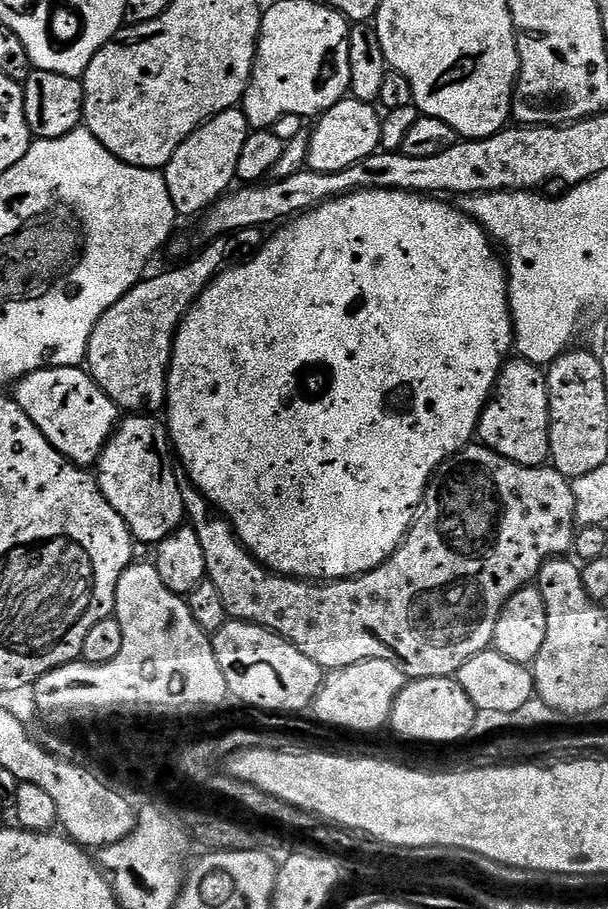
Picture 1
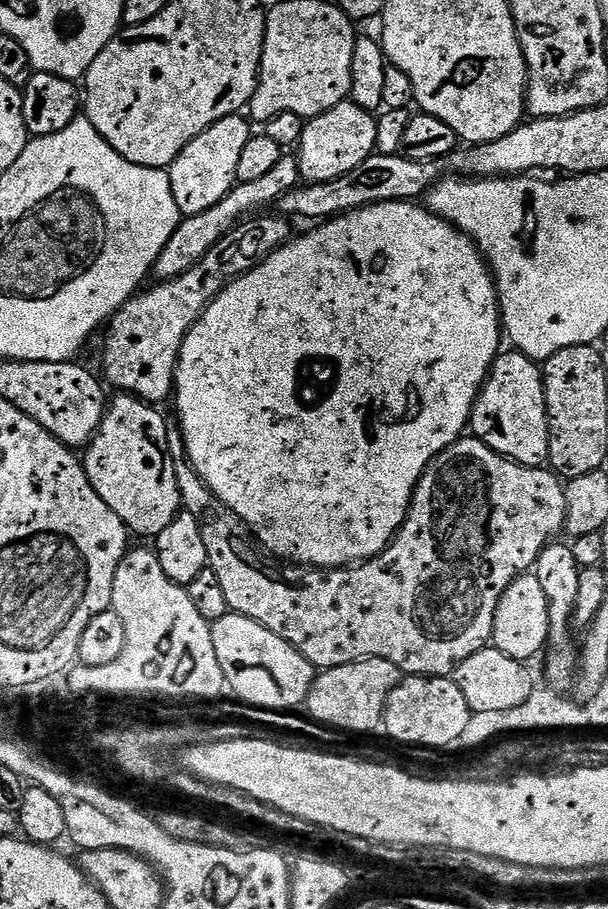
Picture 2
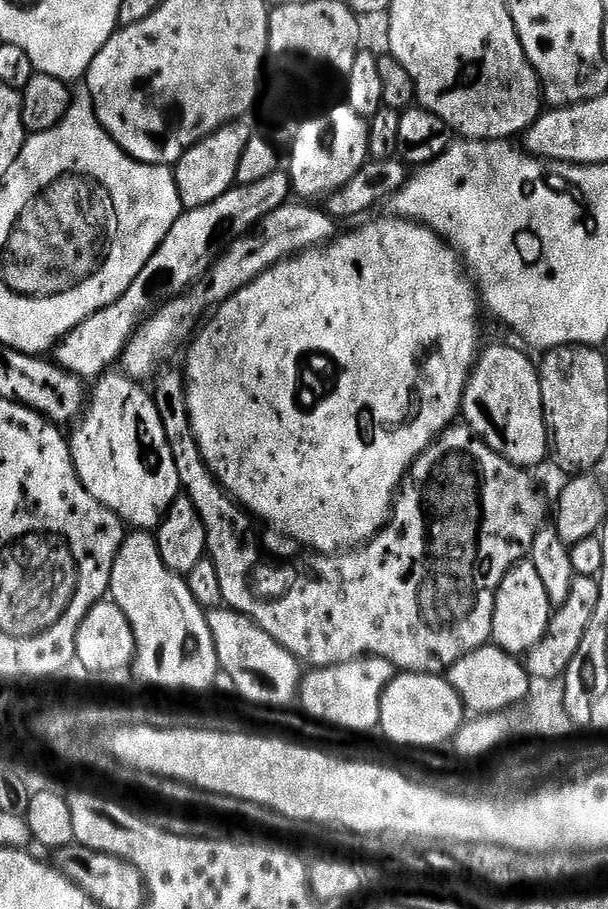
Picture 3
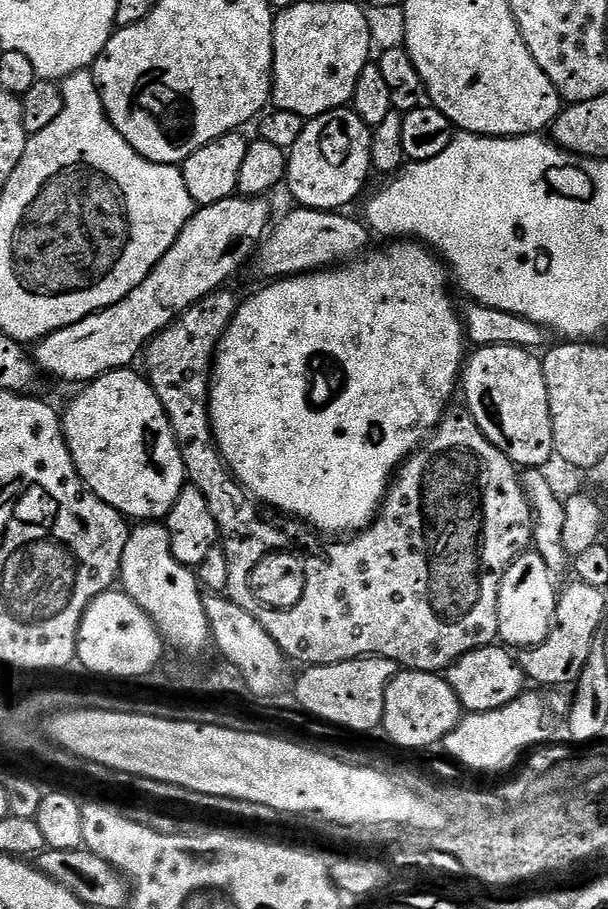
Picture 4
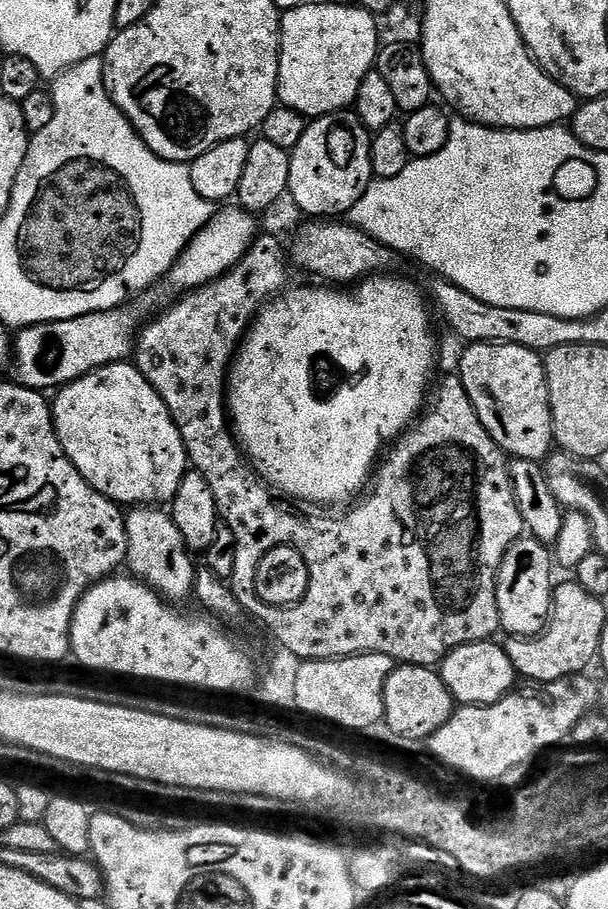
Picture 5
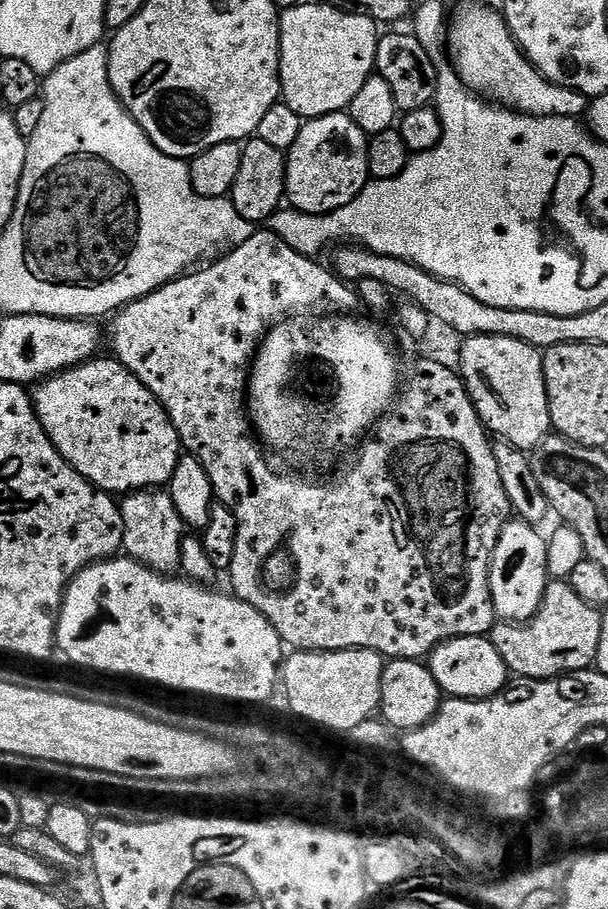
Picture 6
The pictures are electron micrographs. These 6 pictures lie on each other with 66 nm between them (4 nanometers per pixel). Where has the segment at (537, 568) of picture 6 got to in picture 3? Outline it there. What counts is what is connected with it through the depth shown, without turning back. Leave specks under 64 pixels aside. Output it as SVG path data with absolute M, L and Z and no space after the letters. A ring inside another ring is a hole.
M531 562L515 564L506 578L502 578L496 591L491 643L514 657L523 657L534 646L538 646L538 642L544 640L553 611L554 606L546 594L546 585L542 583L538 570L534 570Z

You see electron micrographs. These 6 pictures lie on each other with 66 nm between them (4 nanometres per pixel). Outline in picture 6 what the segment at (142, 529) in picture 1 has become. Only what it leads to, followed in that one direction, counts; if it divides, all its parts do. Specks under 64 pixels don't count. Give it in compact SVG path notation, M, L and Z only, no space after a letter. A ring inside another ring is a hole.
M93 358L87 364L79 364L78 367L69 368L68 371L60 372L56 376L49 376L48 379L41 380L39 384L35 385L31 398L32 404L36 408L36 417L42 422L42 430L46 430L50 442L58 450L58 454L62 454L65 462L74 470L78 470L78 474L82 474L82 478L86 478L102 492L127 494L130 492L163 489L172 480L172 475L182 455L182 445L178 430L174 430L174 426L170 422L166 410L158 402L158 398L154 398L154 394L150 394L150 390L146 390L146 386L142 386L142 382L134 374L130 374L130 370L126 370L126 366L122 366L119 360L115 358L100 359Z

